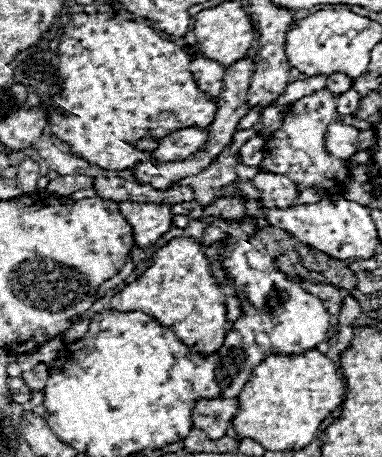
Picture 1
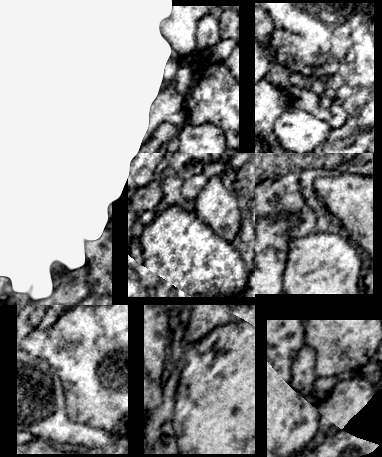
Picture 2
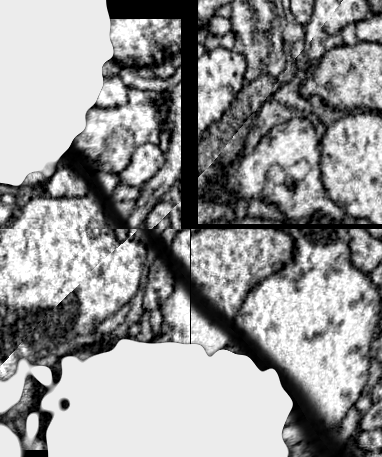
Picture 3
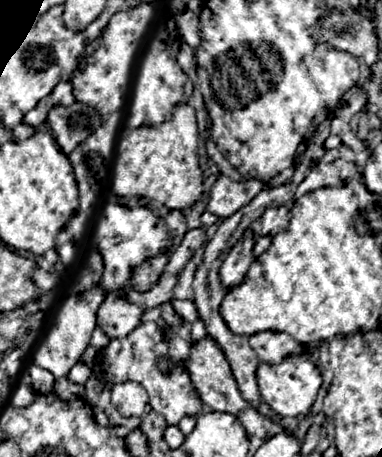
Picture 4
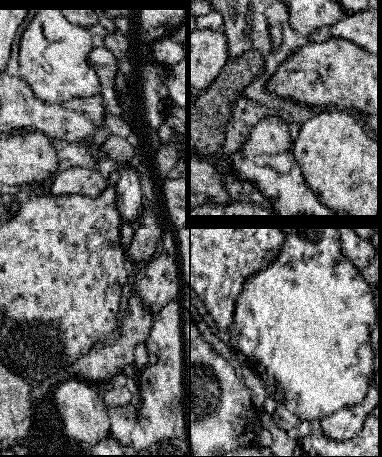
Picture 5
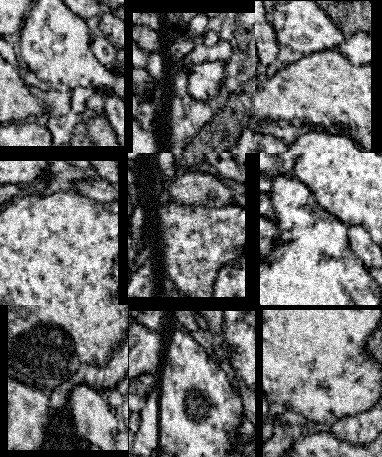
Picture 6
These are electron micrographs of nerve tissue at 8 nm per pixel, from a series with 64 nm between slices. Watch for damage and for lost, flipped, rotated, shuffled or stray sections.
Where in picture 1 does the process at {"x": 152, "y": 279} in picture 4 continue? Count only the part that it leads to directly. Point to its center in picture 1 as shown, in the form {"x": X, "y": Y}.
{"x": 232, "y": 209}

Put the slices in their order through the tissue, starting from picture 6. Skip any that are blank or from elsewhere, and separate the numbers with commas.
6, 2, 5, 3, 1, 4

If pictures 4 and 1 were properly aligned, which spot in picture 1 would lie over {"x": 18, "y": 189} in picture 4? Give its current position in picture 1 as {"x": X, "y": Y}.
{"x": 296, "y": 414}

